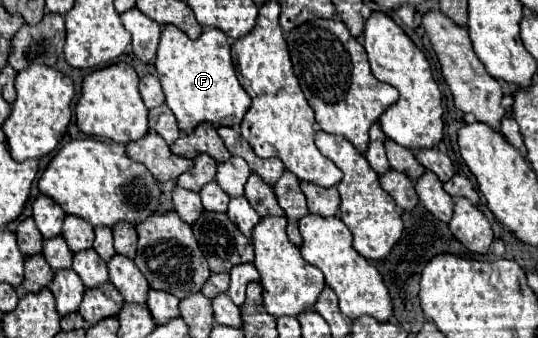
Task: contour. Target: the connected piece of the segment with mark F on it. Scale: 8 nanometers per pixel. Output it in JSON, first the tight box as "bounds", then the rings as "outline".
{"bounds":[154,27,250,133],"outline":[[[162,27],[154,65],[164,87],[166,105],[176,115],[178,125],[184,133],[192,133],[200,123],[210,123],[214,127],[240,125],[242,117],[250,109],[250,97],[240,87],[230,57],[230,43],[222,31],[204,29],[202,37],[192,41],[178,27]]]}

